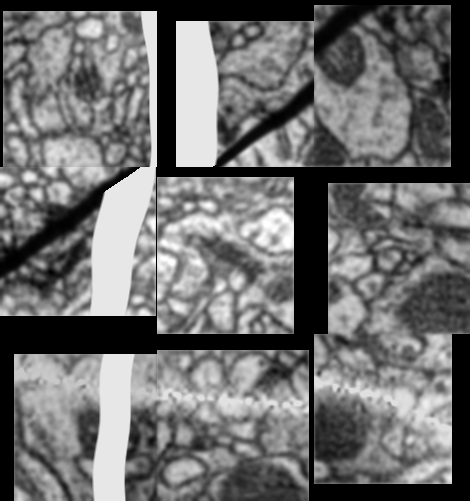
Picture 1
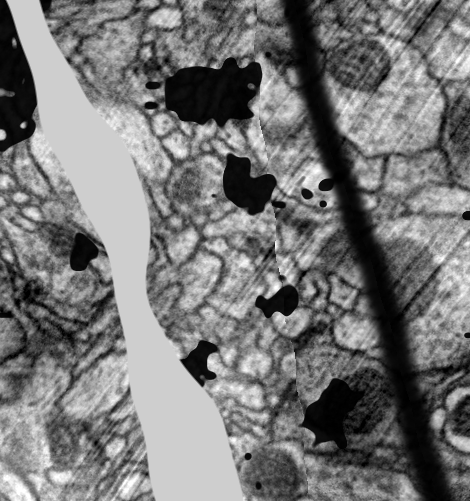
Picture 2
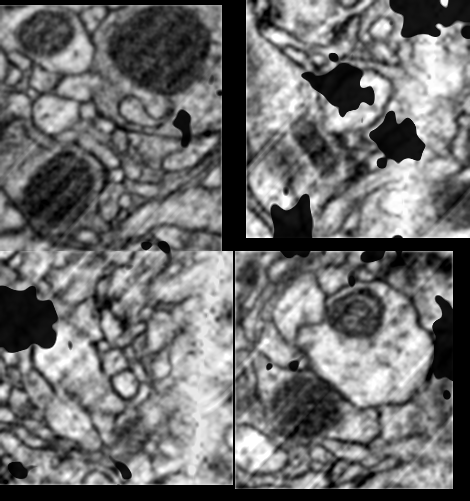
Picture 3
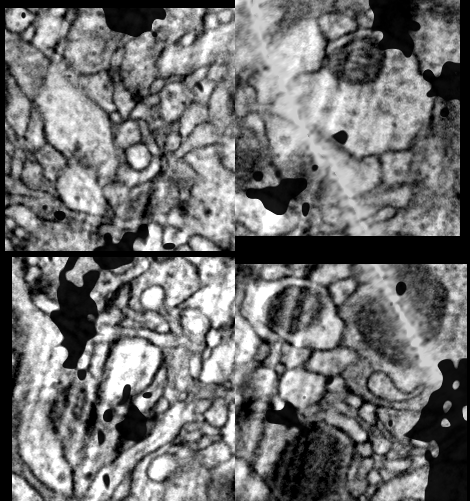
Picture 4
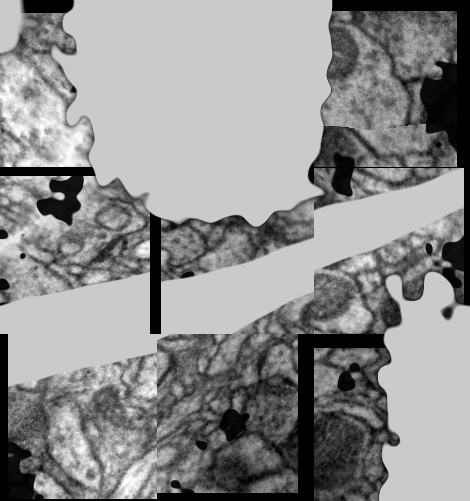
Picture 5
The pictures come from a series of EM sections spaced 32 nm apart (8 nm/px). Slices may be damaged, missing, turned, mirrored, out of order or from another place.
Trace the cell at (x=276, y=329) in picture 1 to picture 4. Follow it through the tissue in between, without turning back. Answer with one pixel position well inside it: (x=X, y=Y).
(x=290, y=357)

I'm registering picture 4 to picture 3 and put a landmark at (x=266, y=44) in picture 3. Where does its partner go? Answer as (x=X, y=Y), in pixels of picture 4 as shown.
(x=38, y=312)

